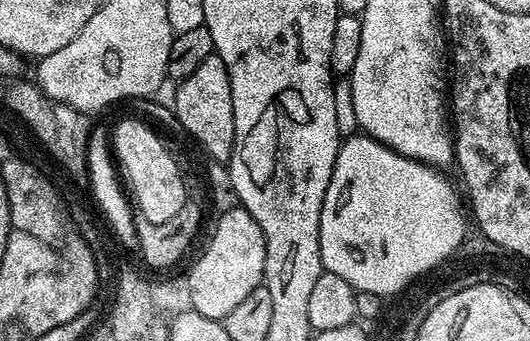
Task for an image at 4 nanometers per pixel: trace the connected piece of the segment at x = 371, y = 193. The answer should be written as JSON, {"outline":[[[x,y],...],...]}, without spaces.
{"outline":[[[353,135],[343,142],[336,156],[334,171],[330,175],[330,187],[326,187],[326,195],[322,203],[322,219],[320,220],[320,254],[325,270],[341,279],[346,279],[356,292],[373,292],[383,299],[389,299],[400,293],[415,277],[431,271],[435,265],[440,265],[460,244],[464,241],[464,217],[466,221],[466,205],[456,194],[456,189],[443,177],[439,168],[431,165],[424,165],[410,157],[403,157],[401,153],[395,153],[390,147],[386,147],[381,141],[375,141],[367,135]]]}

